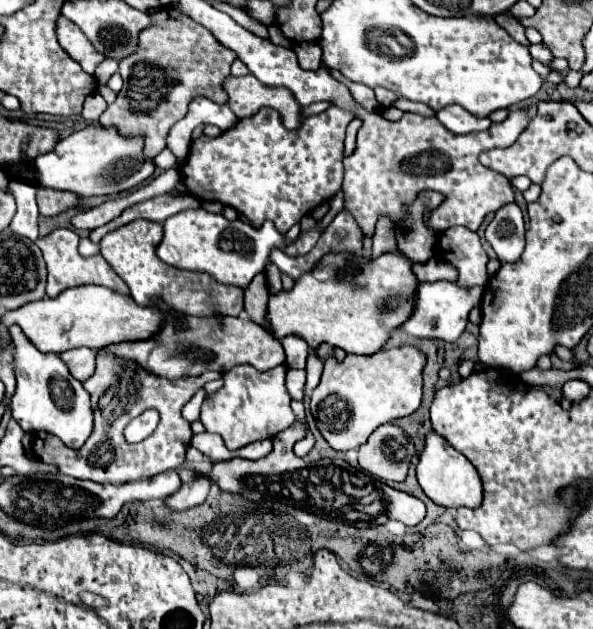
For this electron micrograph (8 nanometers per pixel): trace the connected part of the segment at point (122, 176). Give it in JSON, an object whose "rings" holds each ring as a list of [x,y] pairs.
{"rings":[[[88,125],[56,143],[48,153],[42,153],[34,159],[36,183],[46,189],[78,193],[78,197],[88,199],[94,195],[114,195],[128,191],[148,179],[156,165],[152,159],[144,157],[144,139],[138,137],[120,137],[118,129]]]}

